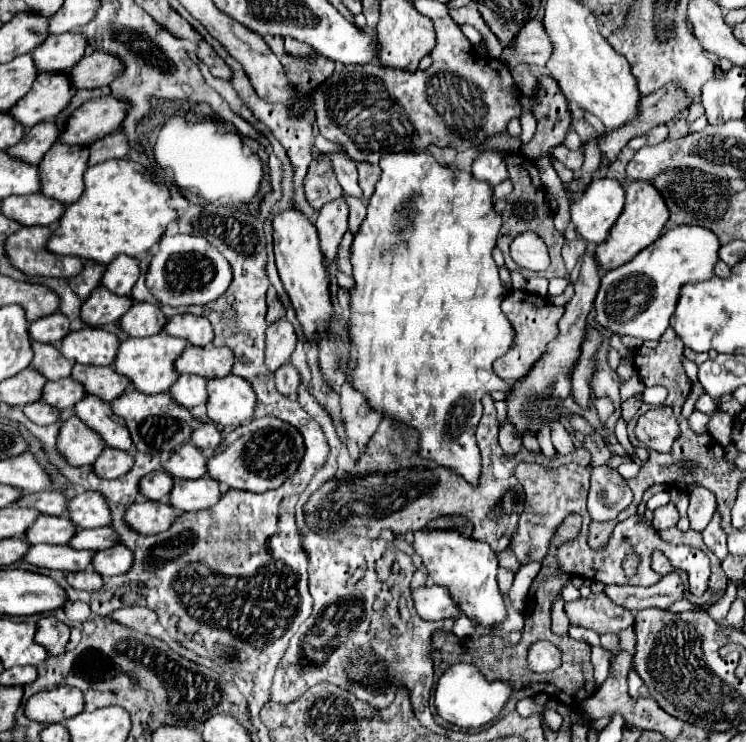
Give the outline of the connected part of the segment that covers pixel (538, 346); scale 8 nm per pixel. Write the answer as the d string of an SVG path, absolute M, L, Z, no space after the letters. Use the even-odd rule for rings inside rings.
M509 291L501 303L501 311L505 313L505 317L511 321L511 325L515 329L515 341L505 355L501 355L499 359L493 361L493 371L501 379L513 383L513 381L523 379L533 369L533 365L541 359L541 355L547 351L547 345L553 339L557 339L559 319L563 317L565 307L557 307L539 295L531 295L531 293L523 293L523 291Z

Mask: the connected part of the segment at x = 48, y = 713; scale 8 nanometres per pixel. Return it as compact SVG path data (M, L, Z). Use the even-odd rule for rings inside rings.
M61 685L55 689L45 689L33 695L25 705L25 715L41 723L61 723L79 715L85 709L83 693L75 687Z

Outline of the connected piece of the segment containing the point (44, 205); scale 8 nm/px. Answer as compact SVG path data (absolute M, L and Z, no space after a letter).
M43 193L13 195L13 197L3 199L3 213L27 227L29 225L51 225L63 217L65 205Z

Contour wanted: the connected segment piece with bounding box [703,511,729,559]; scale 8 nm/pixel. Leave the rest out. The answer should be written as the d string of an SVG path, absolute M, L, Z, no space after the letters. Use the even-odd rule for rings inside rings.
M715 511L711 523L705 527L703 541L705 541L705 545L709 549L713 549L713 553L719 559L725 559L729 555L729 551L727 551L727 533L721 527L721 515L719 515L719 511Z

